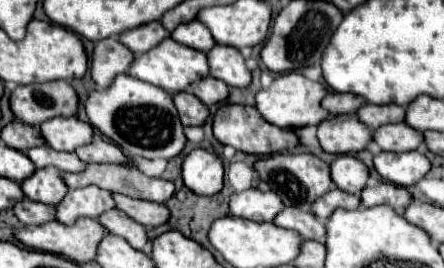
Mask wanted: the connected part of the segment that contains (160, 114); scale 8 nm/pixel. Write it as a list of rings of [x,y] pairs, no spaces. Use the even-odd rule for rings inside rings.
[[[119,74],[109,88],[91,90],[85,100],[85,112],[101,134],[113,140],[125,152],[131,152],[137,158],[173,158],[185,146],[183,124],[179,122],[177,110],[173,106],[171,94],[163,88],[139,82],[129,74]]]

